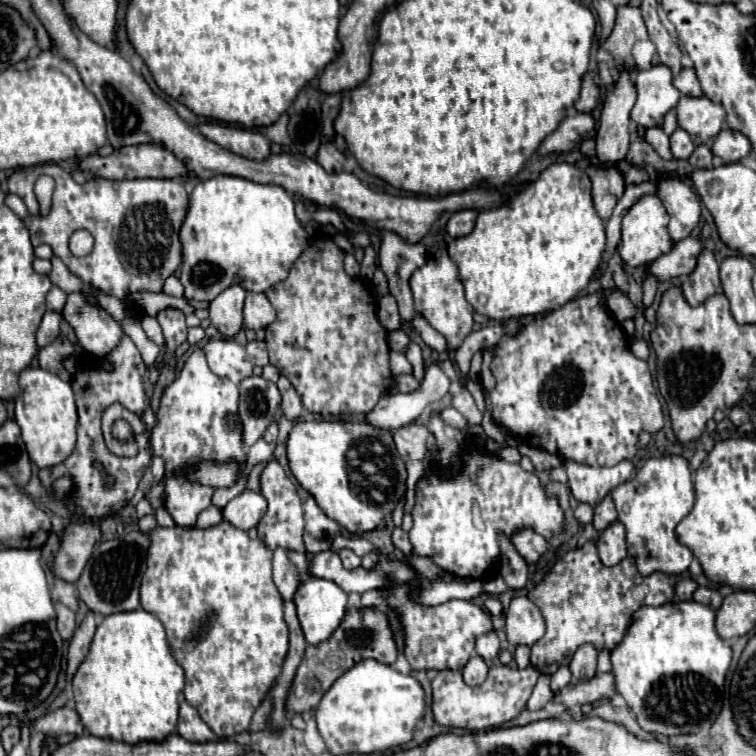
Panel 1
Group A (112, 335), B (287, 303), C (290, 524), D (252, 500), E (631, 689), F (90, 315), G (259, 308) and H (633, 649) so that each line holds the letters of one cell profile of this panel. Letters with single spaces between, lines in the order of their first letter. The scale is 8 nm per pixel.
A F
B
C
D
E H
G

